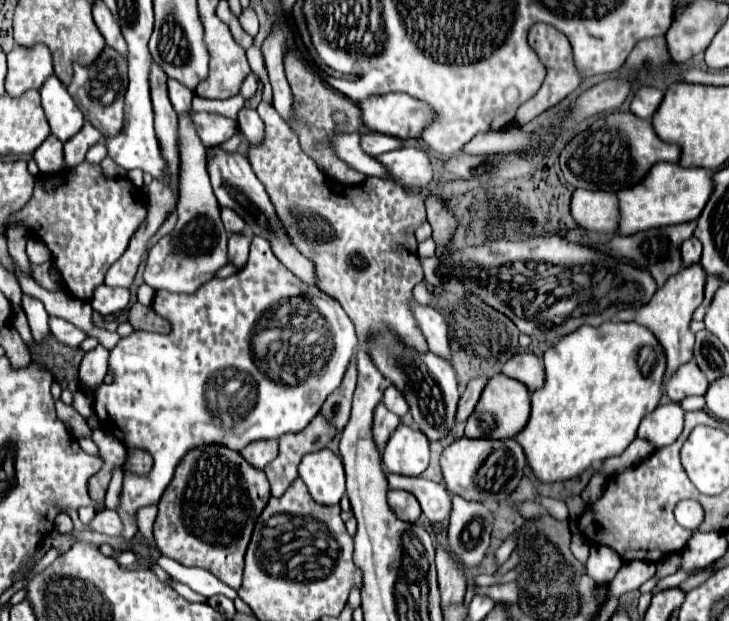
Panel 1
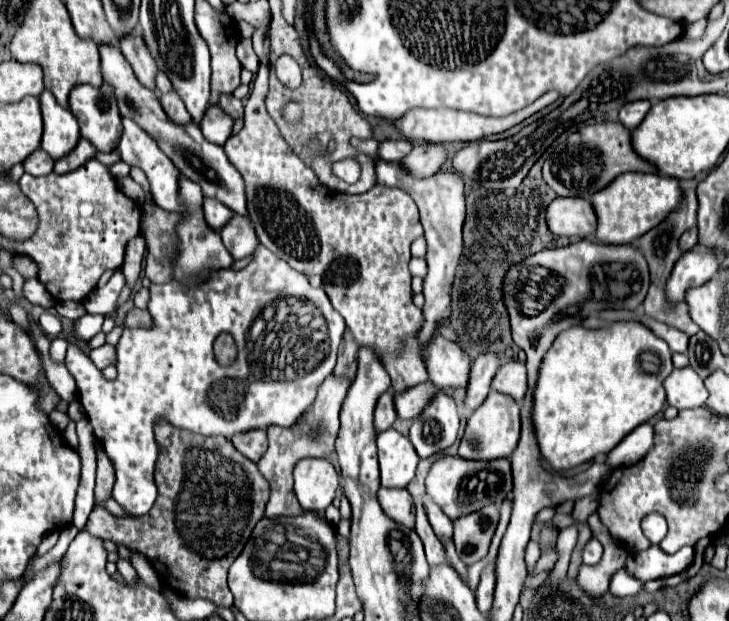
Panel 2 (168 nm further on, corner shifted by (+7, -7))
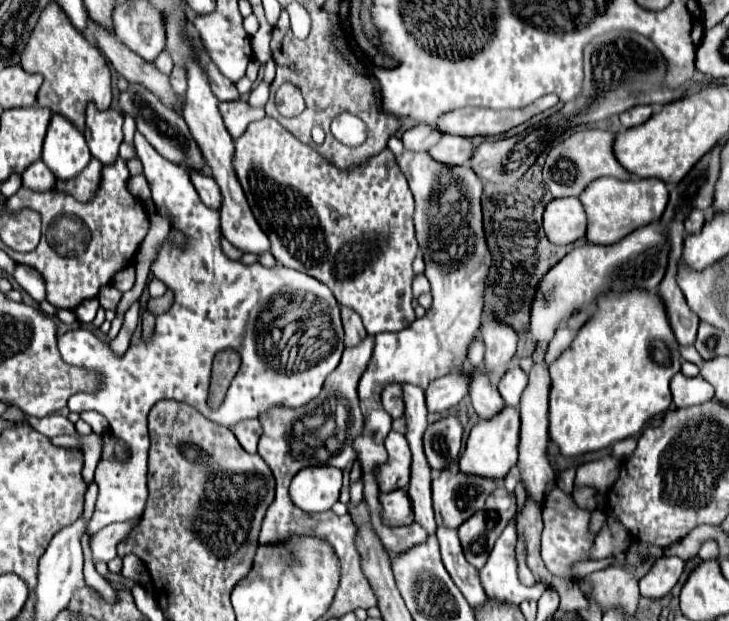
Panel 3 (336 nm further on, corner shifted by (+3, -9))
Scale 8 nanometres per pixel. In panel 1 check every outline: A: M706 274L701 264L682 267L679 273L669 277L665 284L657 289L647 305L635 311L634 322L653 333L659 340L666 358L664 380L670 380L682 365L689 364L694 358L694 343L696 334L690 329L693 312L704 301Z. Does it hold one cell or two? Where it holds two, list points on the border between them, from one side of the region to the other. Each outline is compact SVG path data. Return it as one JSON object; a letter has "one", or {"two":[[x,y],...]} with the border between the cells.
{"A":"one"}

